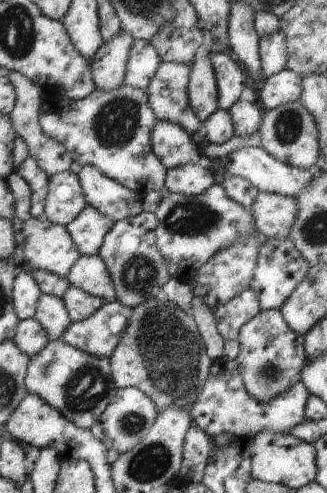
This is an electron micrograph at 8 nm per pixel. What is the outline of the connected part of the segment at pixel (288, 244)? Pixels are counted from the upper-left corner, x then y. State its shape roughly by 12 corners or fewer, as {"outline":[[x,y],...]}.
{"outline":[[290,238],[262,243],[251,282],[280,308],[310,267]]}

